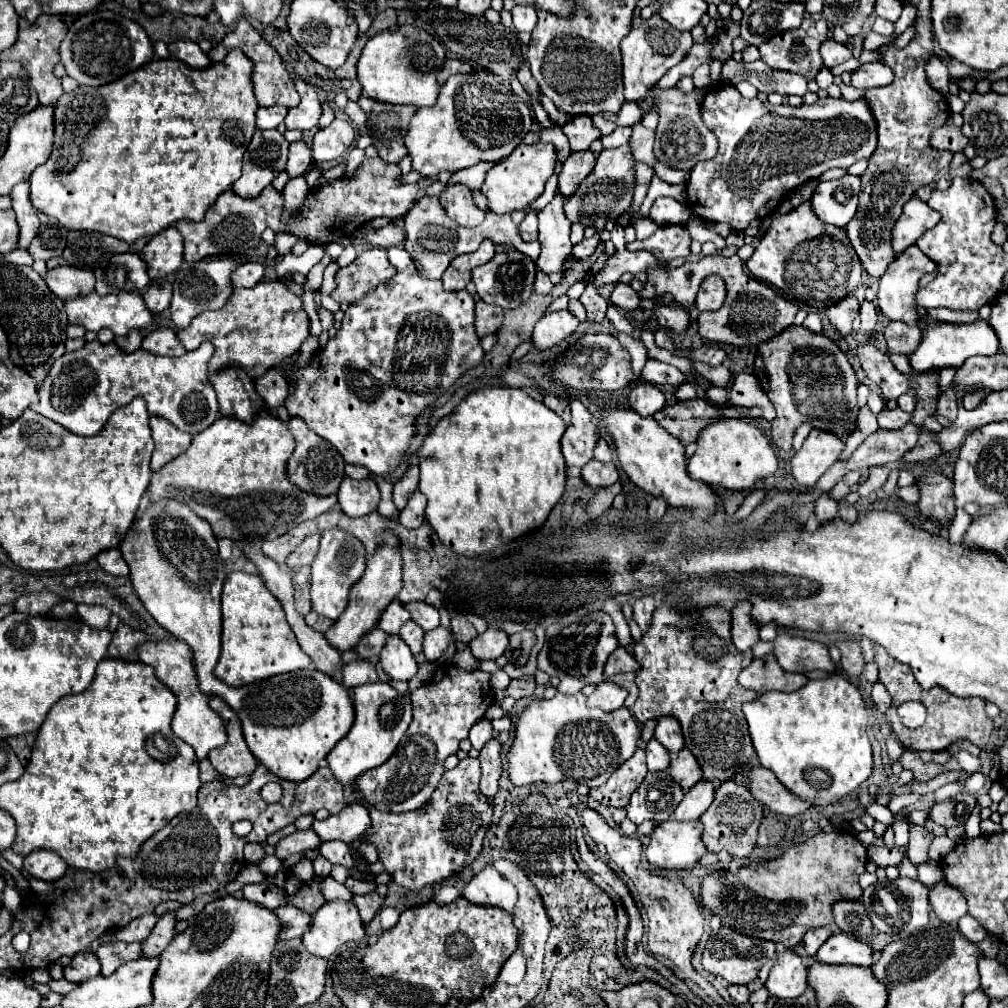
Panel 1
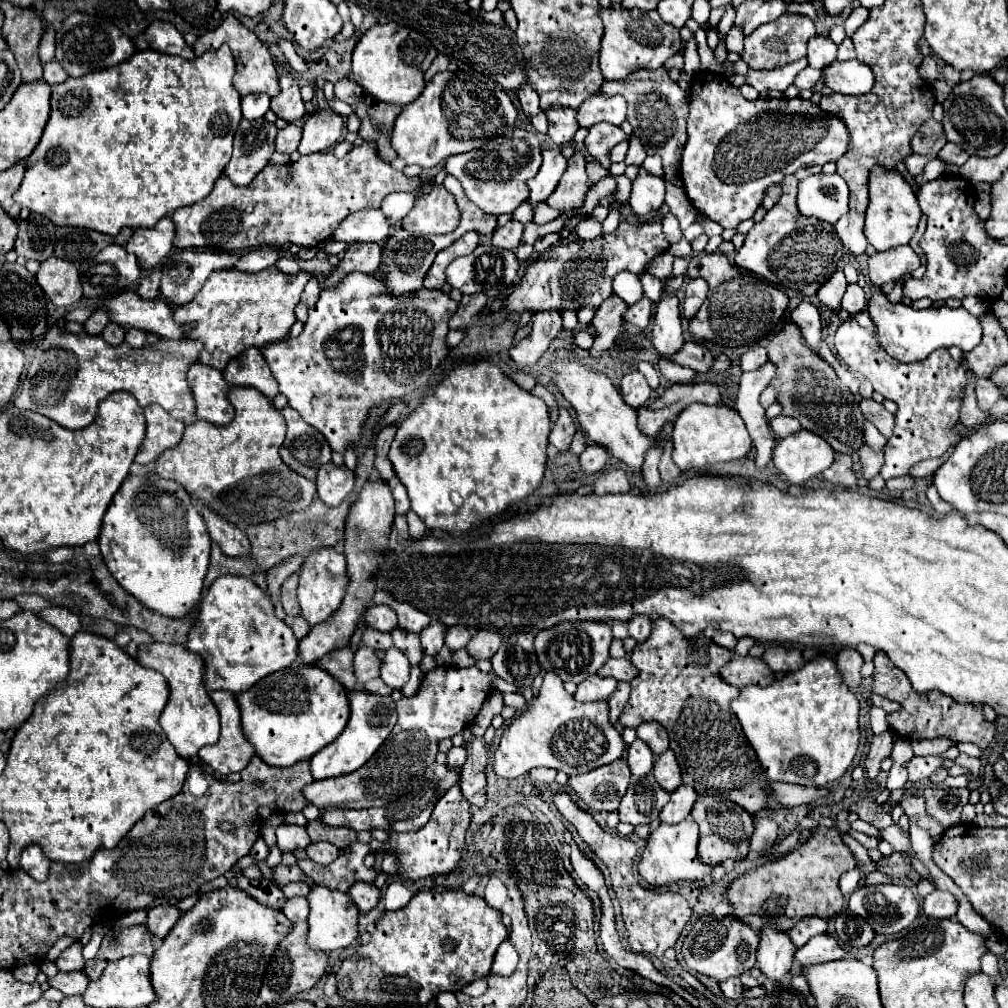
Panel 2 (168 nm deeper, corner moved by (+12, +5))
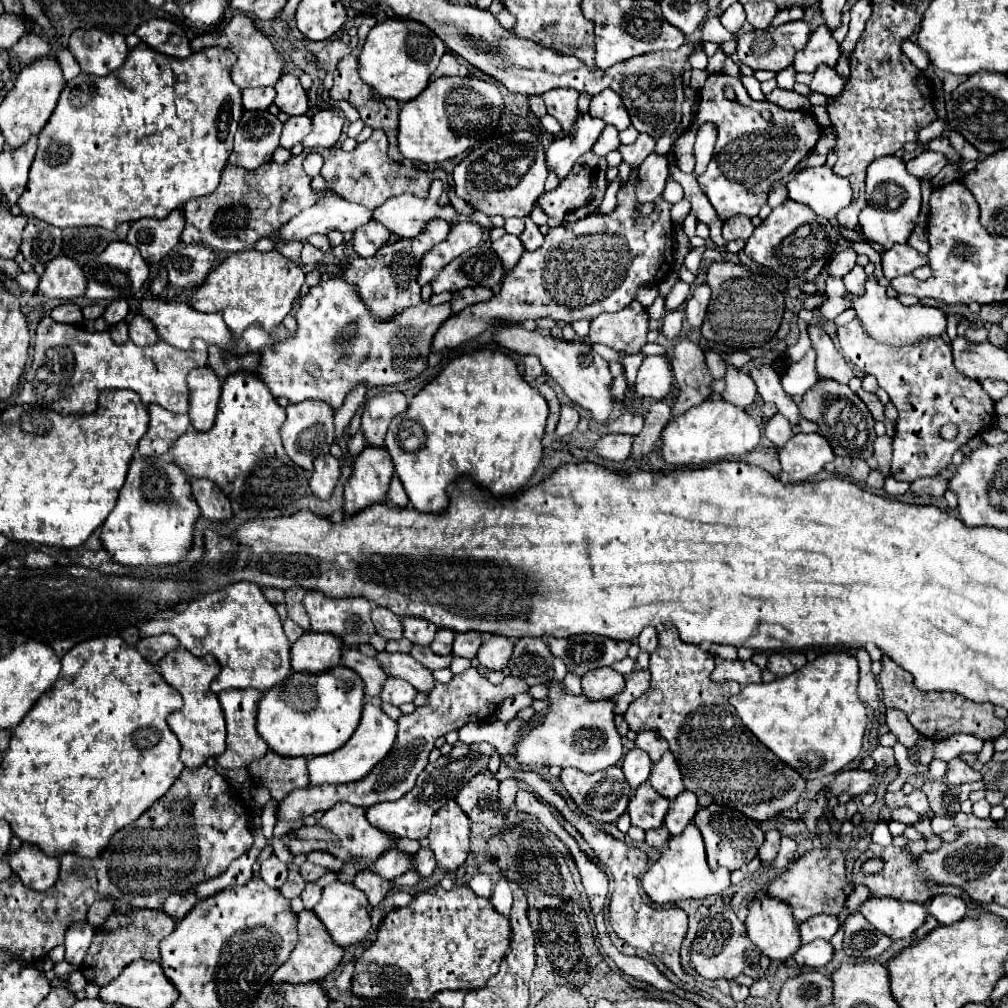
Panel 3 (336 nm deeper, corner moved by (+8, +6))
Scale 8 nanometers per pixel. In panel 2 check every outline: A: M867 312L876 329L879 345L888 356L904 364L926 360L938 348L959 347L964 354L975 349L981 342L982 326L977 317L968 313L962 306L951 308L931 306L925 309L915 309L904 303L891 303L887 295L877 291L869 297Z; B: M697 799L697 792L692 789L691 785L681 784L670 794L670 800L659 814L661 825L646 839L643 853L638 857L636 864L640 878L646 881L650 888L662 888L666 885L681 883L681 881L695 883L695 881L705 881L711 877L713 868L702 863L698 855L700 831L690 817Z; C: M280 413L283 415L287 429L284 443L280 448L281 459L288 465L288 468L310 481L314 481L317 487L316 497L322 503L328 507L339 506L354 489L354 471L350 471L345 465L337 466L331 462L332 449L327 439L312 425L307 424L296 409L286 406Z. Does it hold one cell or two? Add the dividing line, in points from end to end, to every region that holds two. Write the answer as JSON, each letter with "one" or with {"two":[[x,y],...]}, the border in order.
{"A":"one","B":{"two":[[689,816],[678,823],[661,823]]},"C":{"two":[[330,462],[324,463],[317,470],[314,482]]}}

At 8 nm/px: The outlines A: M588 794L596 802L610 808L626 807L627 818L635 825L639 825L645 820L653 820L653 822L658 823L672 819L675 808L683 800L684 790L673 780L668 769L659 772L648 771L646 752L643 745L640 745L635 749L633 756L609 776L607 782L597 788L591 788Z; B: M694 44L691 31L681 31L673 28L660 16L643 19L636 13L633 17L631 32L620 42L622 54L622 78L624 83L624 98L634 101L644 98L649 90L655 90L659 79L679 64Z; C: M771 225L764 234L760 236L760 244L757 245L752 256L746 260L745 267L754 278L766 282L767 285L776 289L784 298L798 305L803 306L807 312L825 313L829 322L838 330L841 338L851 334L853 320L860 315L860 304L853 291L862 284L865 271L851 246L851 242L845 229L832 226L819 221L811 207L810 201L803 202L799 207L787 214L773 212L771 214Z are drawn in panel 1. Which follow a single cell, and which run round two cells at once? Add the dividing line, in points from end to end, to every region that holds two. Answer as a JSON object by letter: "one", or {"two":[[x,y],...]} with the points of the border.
{"A":{"two":[[648,771],[630,795],[627,806]]},"B":"one","C":{"two":[[852,292],[837,301],[823,311]]}}

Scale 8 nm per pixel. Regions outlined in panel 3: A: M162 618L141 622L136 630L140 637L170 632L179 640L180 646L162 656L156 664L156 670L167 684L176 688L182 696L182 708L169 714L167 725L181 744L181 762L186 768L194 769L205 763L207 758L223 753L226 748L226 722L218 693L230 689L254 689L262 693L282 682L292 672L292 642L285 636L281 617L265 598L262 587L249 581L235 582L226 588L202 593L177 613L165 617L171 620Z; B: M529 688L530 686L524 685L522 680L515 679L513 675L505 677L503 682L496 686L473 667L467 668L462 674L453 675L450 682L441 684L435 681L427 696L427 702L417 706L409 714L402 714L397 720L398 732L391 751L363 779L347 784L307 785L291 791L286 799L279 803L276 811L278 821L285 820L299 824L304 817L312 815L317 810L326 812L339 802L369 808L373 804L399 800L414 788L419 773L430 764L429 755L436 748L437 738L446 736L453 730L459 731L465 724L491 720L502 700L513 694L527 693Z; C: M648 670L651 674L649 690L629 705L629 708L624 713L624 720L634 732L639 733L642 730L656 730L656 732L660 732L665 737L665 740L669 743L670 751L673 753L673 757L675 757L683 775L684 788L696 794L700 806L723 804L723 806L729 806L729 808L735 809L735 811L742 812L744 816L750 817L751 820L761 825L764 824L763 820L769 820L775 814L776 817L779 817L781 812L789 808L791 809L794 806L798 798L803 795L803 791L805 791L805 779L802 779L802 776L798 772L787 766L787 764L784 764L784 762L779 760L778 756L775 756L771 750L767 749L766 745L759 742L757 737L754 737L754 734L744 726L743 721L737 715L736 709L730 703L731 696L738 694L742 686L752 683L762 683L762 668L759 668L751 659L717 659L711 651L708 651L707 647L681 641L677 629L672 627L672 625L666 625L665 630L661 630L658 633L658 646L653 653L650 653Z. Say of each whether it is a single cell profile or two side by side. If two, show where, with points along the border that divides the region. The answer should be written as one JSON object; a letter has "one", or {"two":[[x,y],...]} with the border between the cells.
{"A":{"two":[[180,644],[195,655],[208,653],[216,659],[219,673],[209,687],[217,694]]},"B":"one","C":{"two":[[717,659],[711,677],[717,682],[737,682],[740,687]]}}

